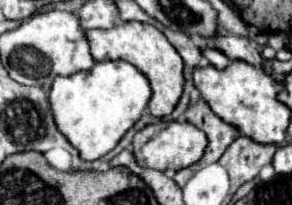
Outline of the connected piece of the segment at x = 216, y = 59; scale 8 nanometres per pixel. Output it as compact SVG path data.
M203 47L201 49L201 53L203 53L203 57L215 67L215 69L225 69L227 65L229 65L229 59L221 53L221 51L217 51L217 49L209 49L209 47Z

